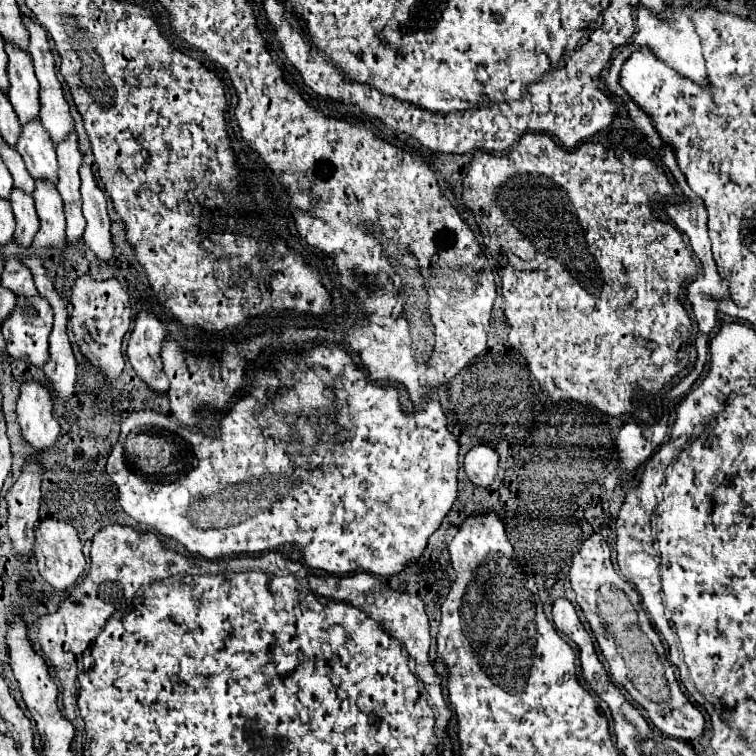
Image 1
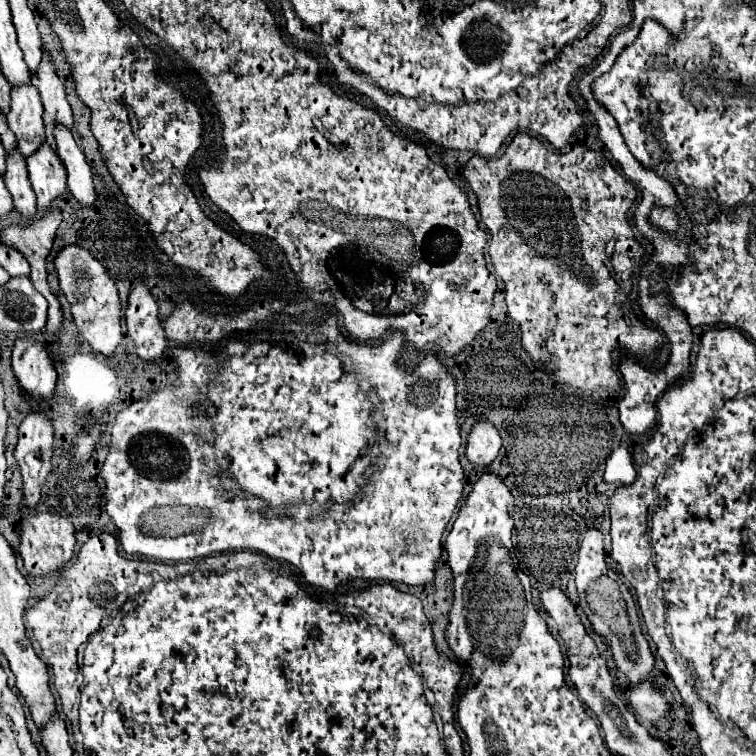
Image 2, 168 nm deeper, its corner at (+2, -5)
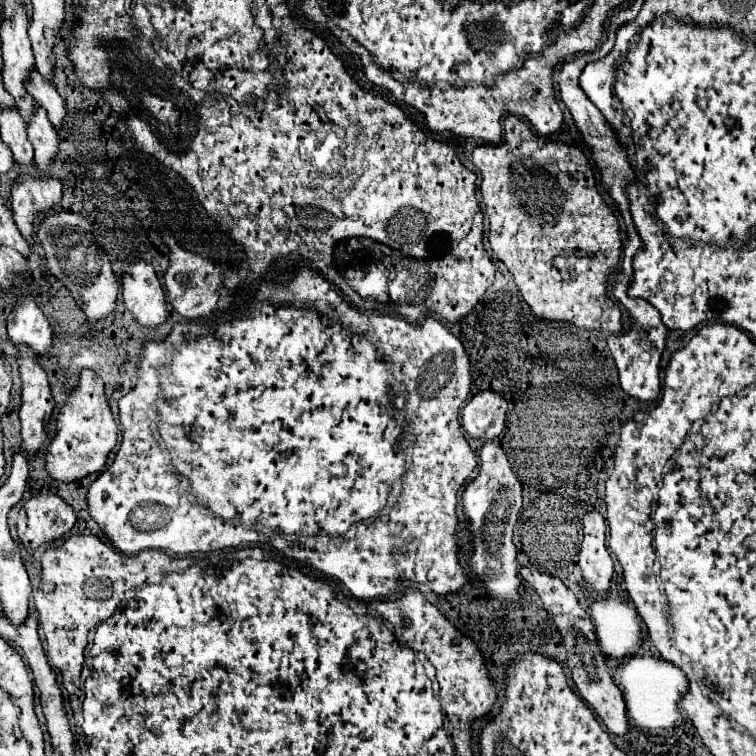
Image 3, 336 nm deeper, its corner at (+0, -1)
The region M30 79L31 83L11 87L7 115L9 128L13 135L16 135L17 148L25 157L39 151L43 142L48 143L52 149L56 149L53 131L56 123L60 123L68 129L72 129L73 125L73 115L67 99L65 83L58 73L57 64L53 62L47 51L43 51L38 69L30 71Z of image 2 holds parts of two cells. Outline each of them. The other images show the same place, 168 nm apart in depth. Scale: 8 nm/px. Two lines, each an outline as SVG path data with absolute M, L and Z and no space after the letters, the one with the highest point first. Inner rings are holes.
M43 51L42 60L36 71L30 71L31 84L38 88L44 107L43 122L45 124L45 142L56 149L54 126L60 123L72 129L73 115L67 99L65 83L61 79L57 64L51 55Z
M31 83L11 87L8 125L16 135L17 148L27 157L45 142L44 107L40 92Z

